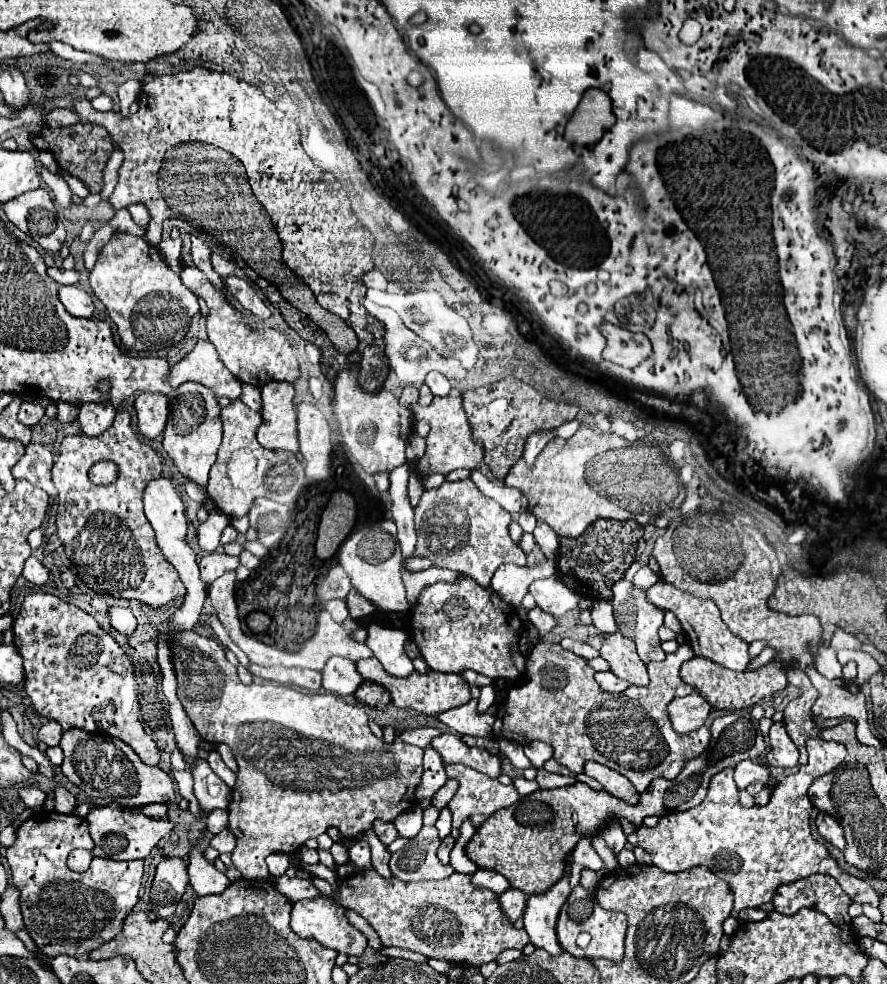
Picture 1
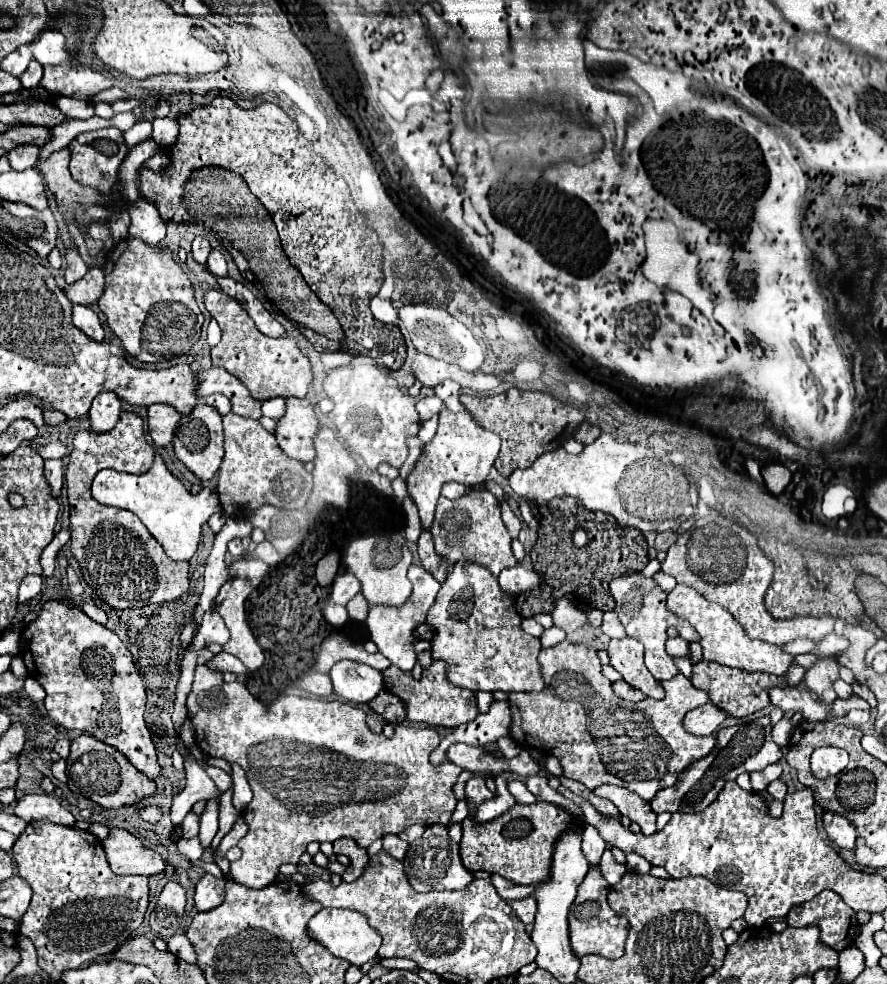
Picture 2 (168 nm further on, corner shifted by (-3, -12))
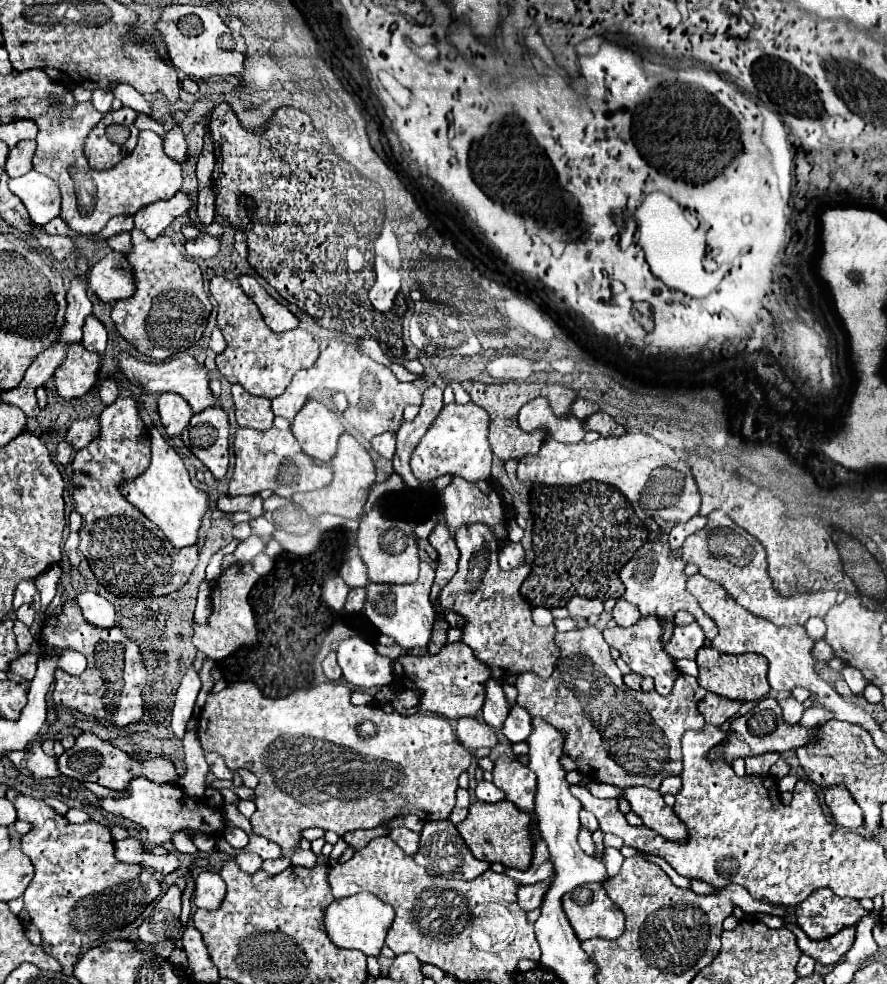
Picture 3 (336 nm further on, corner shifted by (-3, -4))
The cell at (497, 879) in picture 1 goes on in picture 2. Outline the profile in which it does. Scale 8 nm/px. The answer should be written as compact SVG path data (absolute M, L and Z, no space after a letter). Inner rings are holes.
M492 874L490 880L492 880L496 892L500 894L500 898L504 898L506 902L532 896L532 892L534 892L534 886L518 886L518 884L514 884L514 882L510 882L510 880L502 878L502 876L496 876L496 874Z

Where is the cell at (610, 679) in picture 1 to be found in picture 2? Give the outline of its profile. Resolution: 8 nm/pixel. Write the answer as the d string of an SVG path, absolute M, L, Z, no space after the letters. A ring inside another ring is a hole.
M624 680L614 682L614 684L612 684L612 690L614 690L614 694L616 694L618 698L628 700L628 702L640 702L640 700L644 700L644 698L646 698L640 690L632 688L632 686L630 686L630 684L626 684Z

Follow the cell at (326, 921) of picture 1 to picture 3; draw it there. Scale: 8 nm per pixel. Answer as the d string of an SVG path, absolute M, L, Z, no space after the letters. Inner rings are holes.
M370 892L338 898L324 912L324 924L330 940L340 948L354 948L364 952L366 956L380 956L380 950L384 946L384 938L392 926L392 920L394 920L392 906L372 896Z

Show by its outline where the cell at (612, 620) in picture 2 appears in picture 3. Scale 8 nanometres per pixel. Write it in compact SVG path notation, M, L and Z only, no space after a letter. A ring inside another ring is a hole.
M620 598L612 610L612 616L618 626L634 626L640 620L640 610L636 610L636 606L632 606L624 598Z

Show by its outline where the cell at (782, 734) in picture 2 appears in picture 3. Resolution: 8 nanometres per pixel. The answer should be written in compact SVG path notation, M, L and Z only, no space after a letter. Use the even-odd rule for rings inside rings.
M788 696L788 698L784 698L784 700L780 700L780 708L782 708L782 712L784 712L784 720L786 722L800 722L800 718L802 718L802 712L804 712L804 706L796 700L796 698L792 698L792 696Z

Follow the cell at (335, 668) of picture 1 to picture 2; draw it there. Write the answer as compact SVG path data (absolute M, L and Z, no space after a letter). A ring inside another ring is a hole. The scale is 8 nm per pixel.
M340 660L330 670L334 694L342 700L364 704L370 702L382 688L382 674L370 666L352 662L352 660Z

